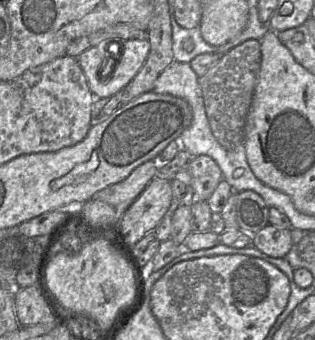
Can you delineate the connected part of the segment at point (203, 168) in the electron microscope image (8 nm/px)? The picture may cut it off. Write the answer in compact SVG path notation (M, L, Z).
M207 155L192 157L187 170L194 189L194 201L207 201L223 179L221 169Z

